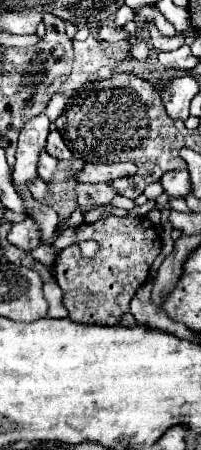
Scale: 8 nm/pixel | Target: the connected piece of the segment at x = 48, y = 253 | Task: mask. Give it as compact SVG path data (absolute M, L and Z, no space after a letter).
M41 244L41 246L35 248L31 254L35 256L35 260L39 260L39 262L43 262L43 264L53 264L55 258L57 258L57 250L55 250L53 246L47 246L47 244Z

